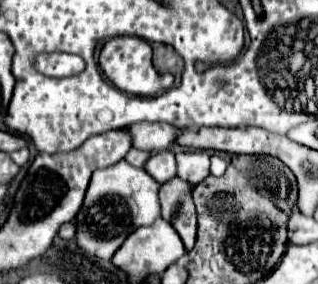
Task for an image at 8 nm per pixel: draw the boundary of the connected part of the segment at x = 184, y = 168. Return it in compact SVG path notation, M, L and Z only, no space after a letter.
M207 151L177 153L177 175L193 185L201 183L209 175L209 153Z

